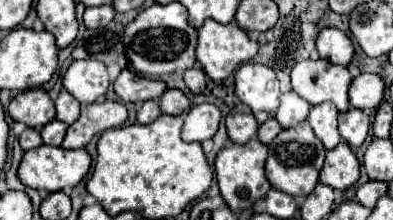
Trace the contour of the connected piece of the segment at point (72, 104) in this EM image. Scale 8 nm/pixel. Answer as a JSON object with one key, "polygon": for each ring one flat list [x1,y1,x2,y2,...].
{"polygon":[[62,89,58,99,56,99,56,119,70,125,70,123,74,123,78,119,80,109,82,109,82,105,66,89]]}

